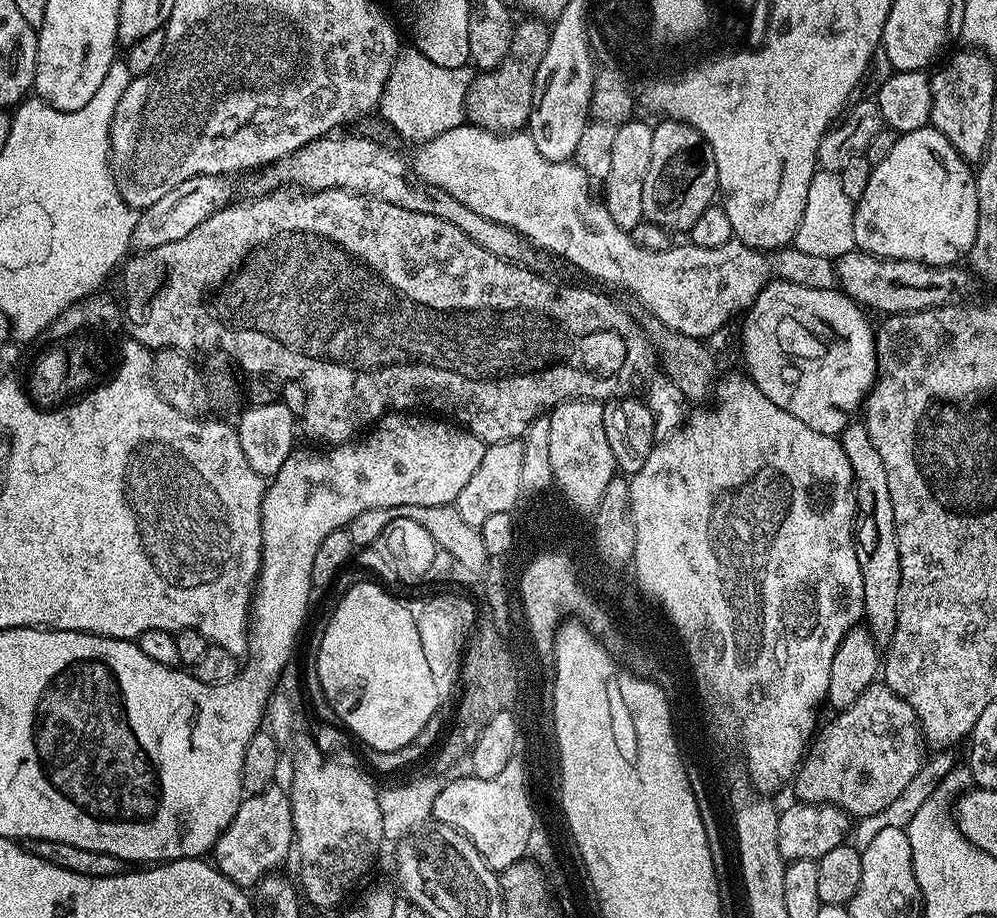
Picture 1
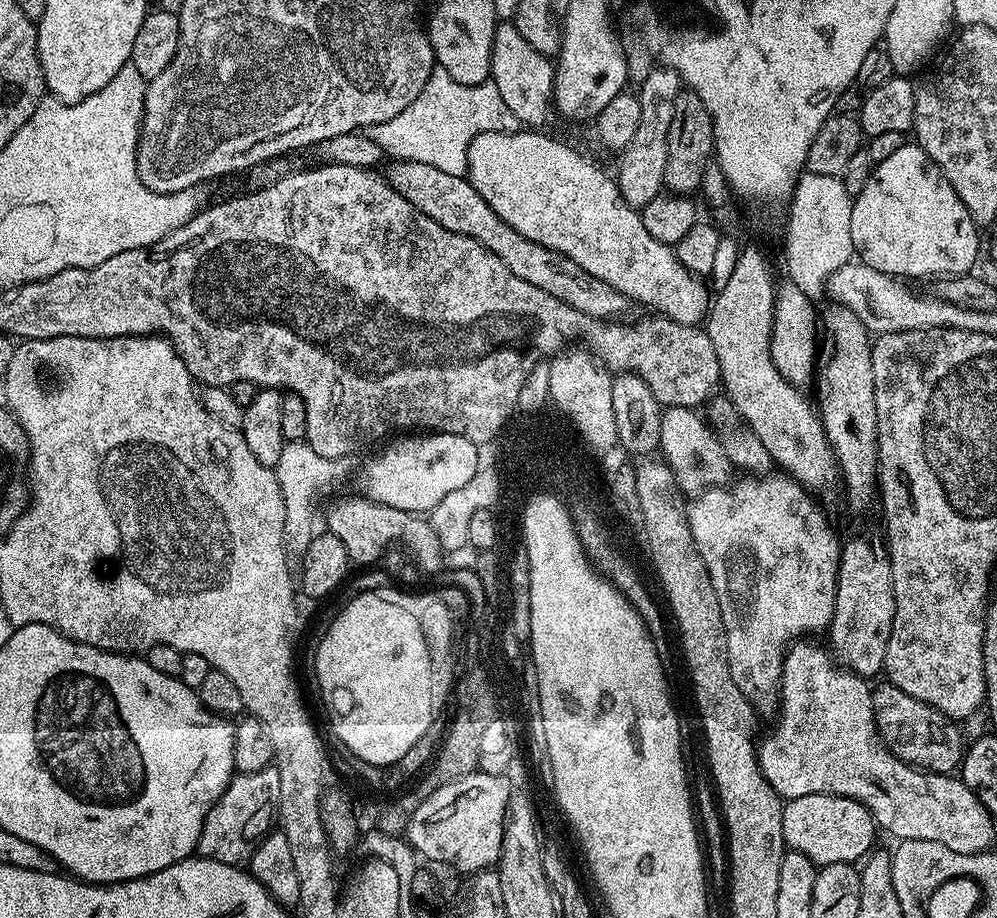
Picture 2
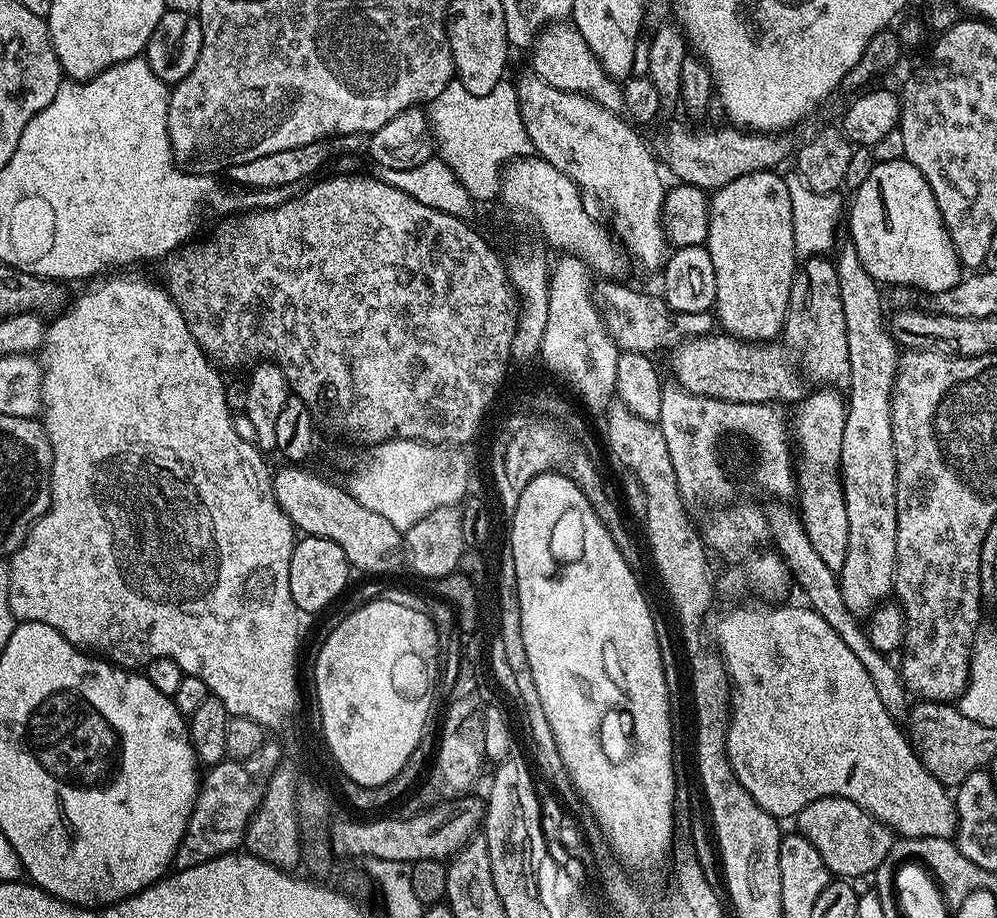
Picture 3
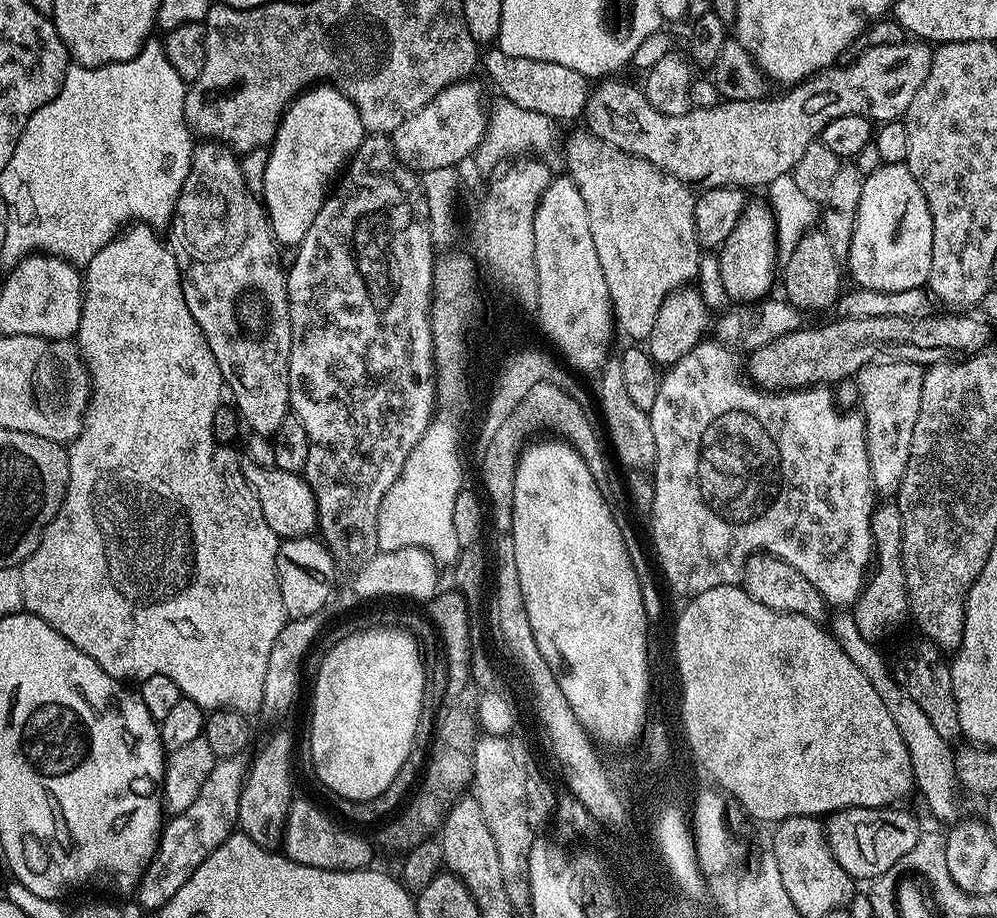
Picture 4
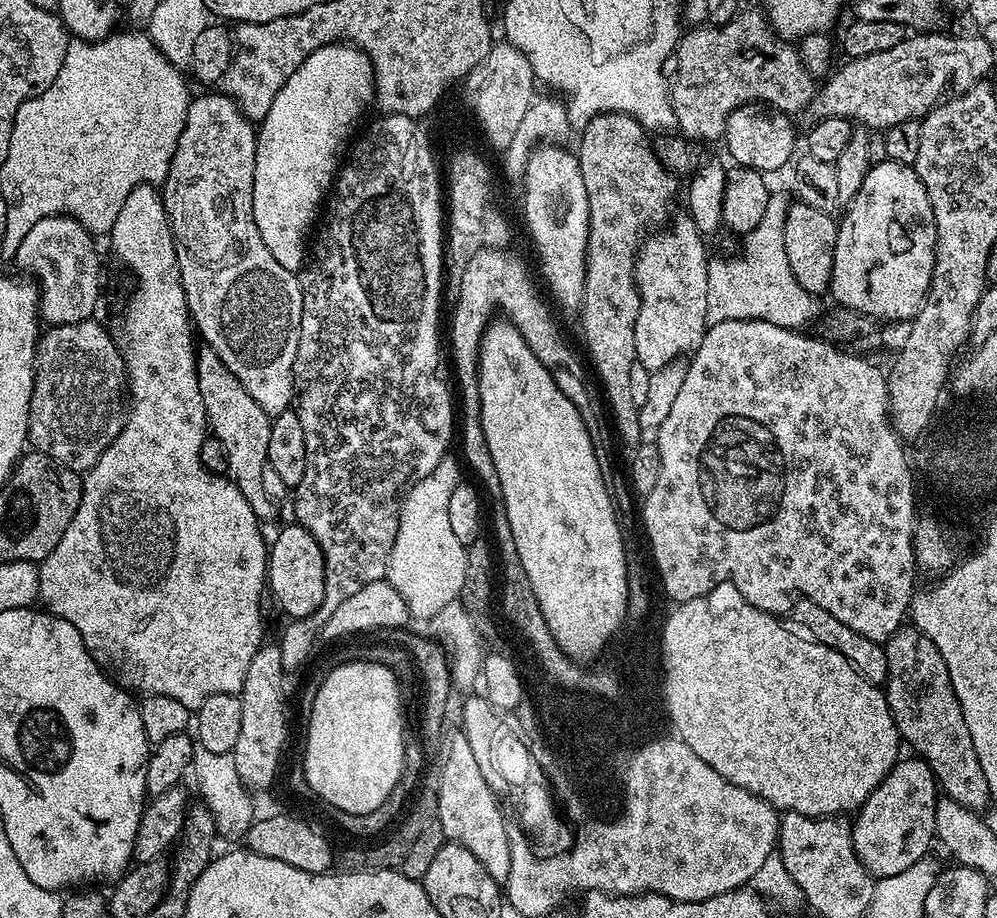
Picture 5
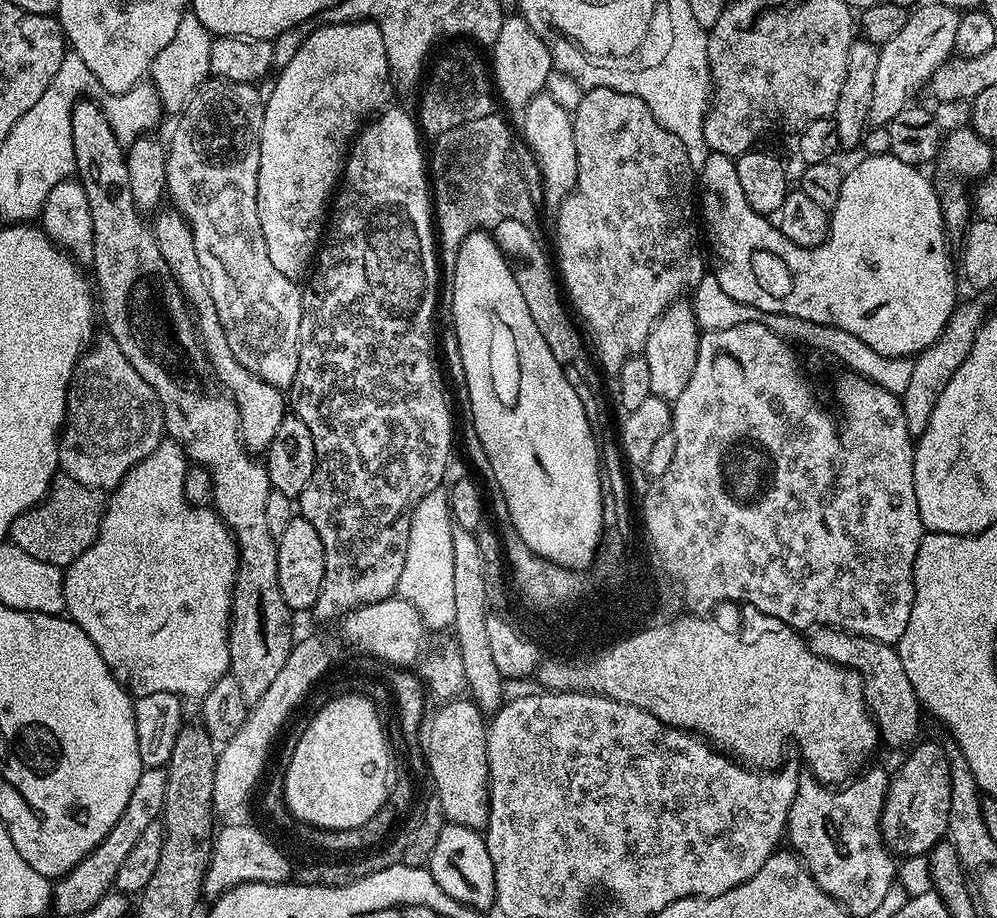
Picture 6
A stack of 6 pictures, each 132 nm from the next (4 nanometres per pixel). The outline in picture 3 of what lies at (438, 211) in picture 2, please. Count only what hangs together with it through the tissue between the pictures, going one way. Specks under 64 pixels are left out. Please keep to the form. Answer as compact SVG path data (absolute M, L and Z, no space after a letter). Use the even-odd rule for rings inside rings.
M597 283L594 288L596 309L600 311L600 317L604 323L604 329L608 331L608 337L615 342L621 352L656 354L659 348L672 350L676 345L684 343L686 339L684 331L688 331L688 334L700 334L704 332L703 328L714 324L711 315L681 316L673 314L668 311L663 299L651 300L646 293L635 292L634 289L627 288L624 284L600 283Z

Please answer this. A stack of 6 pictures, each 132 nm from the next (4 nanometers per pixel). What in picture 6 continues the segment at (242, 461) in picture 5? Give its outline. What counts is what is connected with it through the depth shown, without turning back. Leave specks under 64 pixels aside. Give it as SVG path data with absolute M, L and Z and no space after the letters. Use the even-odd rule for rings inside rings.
M168 206L155 213L156 221L151 221L152 233L156 236L158 250L162 250L162 258L166 258L166 266L170 266L172 276L176 279L180 291L188 301L189 309L196 321L196 335L204 346L208 363L217 380L226 389L236 404L240 415L240 439L245 448L253 453L263 453L274 438L274 430L278 430L278 422L286 414L286 396L281 389L270 386L262 378L250 374L238 358L234 358L234 350L230 350L230 342L226 342L226 332L222 330L222 322L218 322L218 310L214 307L214 298L210 298L208 279L204 277L202 262L198 262L198 253L194 250L194 238L187 220L175 207Z

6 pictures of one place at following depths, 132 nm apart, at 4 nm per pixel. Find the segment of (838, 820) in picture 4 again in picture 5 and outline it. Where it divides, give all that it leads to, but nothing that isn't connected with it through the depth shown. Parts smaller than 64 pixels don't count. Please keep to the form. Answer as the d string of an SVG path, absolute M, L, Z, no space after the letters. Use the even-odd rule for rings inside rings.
M901 758L886 774L886 778L868 795L868 801L855 813L851 821L852 841L856 856L867 872L873 877L889 876L906 870L906 866L914 866L914 862L925 859L929 855L928 847L936 840L936 802L938 785L932 775L930 766L919 758Z

